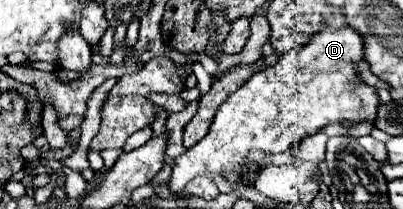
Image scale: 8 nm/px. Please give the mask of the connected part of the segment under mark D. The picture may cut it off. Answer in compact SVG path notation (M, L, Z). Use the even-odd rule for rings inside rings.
M323 23L321 31L313 33L305 45L283 53L275 65L255 73L239 91L227 97L207 137L175 159L169 189L179 193L193 177L223 171L241 171L253 181L255 165L247 159L249 149L281 153L297 147L303 137L313 135L327 123L343 119L355 123L375 121L379 107L377 87L367 85L355 69L365 59L363 51L365 41L351 25L333 29Z

